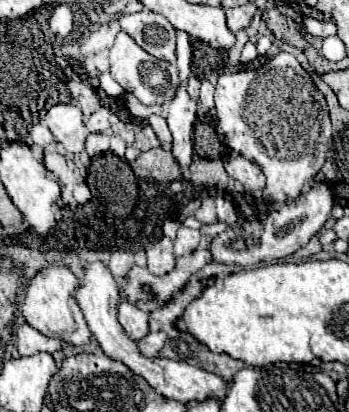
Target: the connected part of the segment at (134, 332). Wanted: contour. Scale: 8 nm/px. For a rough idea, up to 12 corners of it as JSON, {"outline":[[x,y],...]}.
{"outline":[[119,304],[119,322],[131,340],[149,332],[149,314]]}

